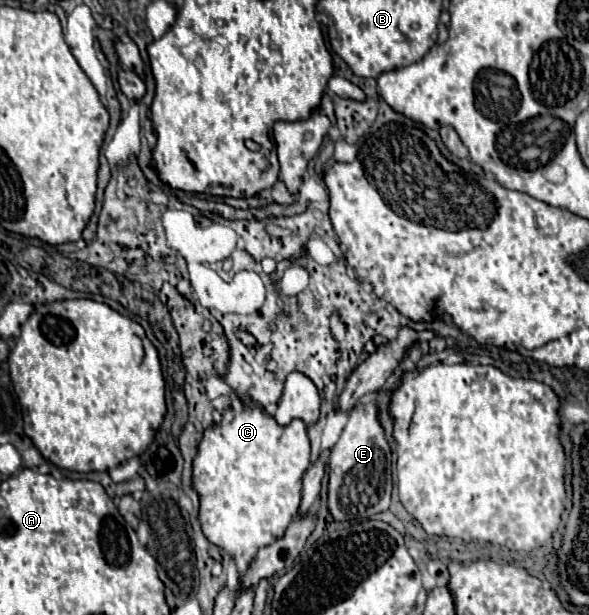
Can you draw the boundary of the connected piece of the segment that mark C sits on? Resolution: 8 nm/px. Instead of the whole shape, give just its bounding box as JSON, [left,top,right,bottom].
[193,402,309,574]

